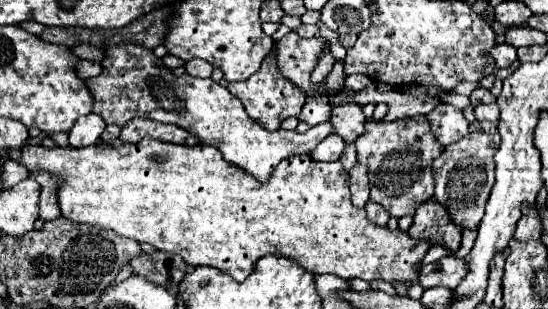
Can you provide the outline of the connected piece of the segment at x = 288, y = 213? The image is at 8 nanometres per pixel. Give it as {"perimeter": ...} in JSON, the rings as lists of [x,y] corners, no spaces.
{"perimeter":[[[152,137],[142,139],[136,145],[114,139],[112,143],[98,141],[82,149],[24,145],[20,153],[20,163],[30,173],[48,171],[56,179],[62,179],[58,185],[58,205],[66,219],[112,229],[116,235],[136,239],[138,243],[150,243],[158,251],[180,255],[192,267],[216,267],[234,281],[244,281],[260,257],[274,253],[292,259],[314,275],[332,273],[342,279],[396,279],[410,283],[416,281],[418,263],[430,249],[428,243],[414,241],[398,229],[388,231],[386,227],[370,223],[366,211],[356,209],[350,203],[348,173],[342,163],[318,163],[310,159],[308,153],[280,161],[266,183],[258,183],[252,175],[226,163],[214,147],[174,145]]]}

